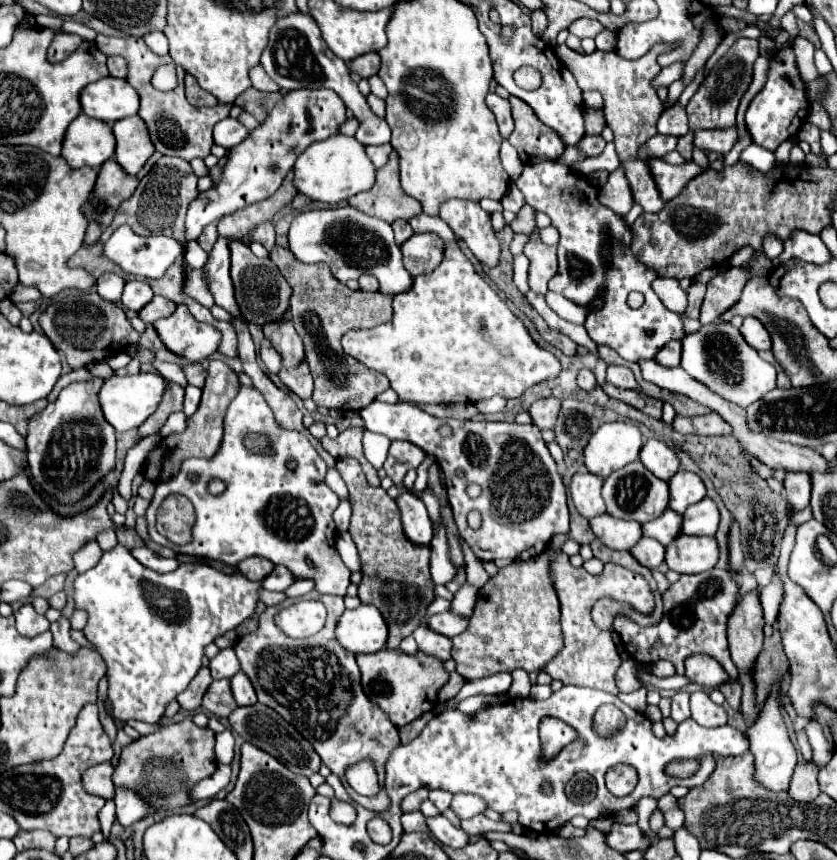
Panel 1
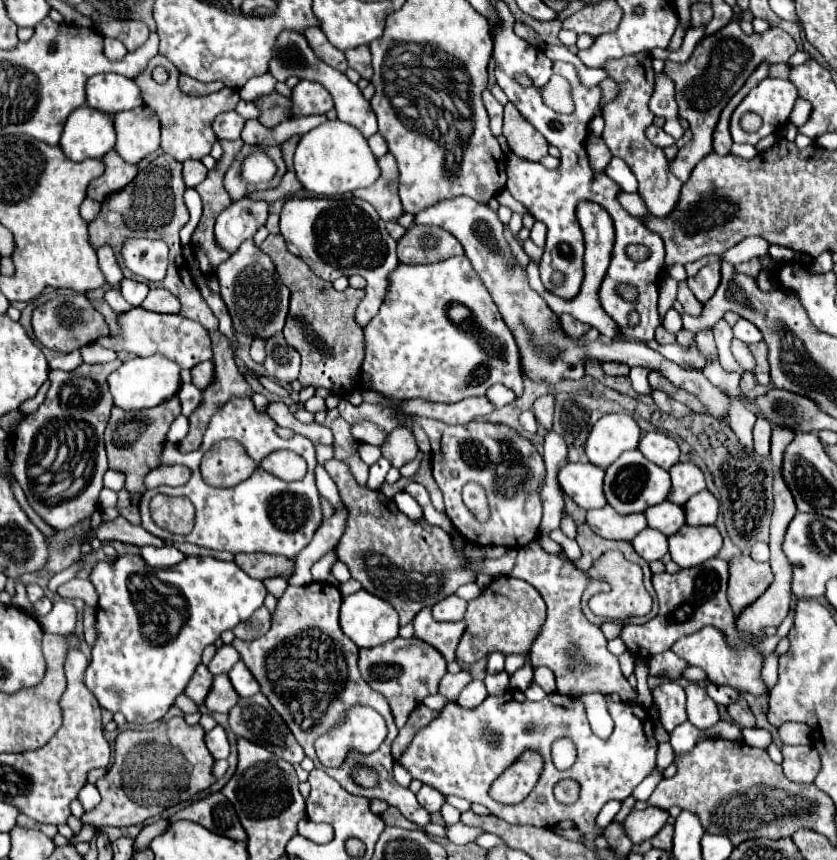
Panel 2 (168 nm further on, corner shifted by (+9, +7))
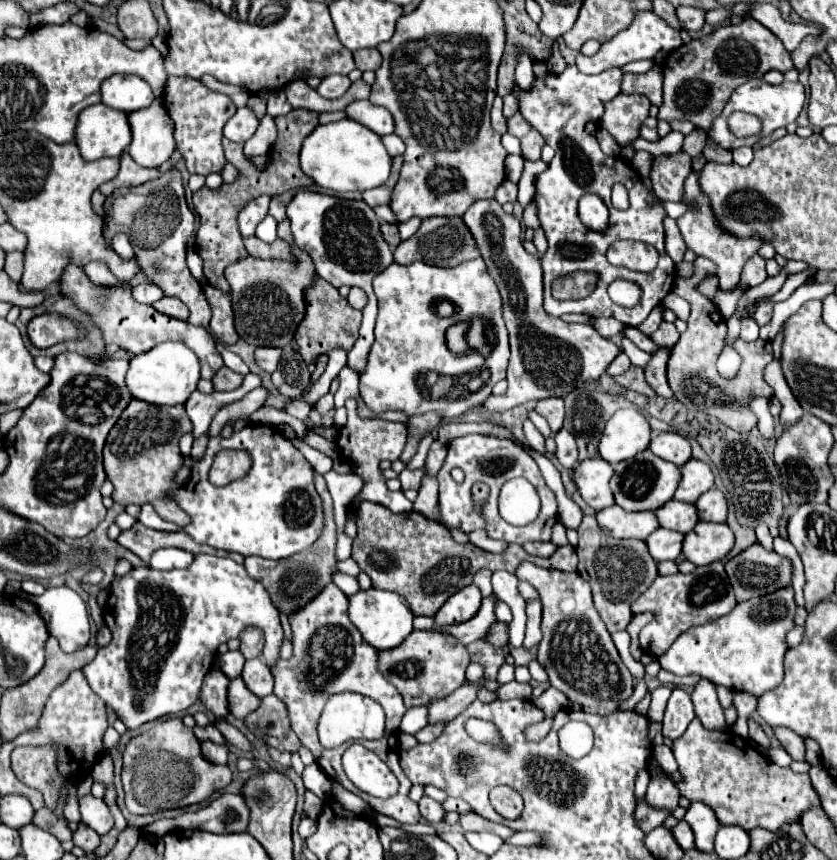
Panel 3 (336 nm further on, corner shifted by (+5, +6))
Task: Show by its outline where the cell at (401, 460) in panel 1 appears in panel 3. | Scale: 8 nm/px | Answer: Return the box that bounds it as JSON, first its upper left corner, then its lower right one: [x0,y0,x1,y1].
[400,411,442,463]

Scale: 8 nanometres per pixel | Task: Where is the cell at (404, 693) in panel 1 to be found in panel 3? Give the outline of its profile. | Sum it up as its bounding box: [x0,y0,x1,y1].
[380,629,470,709]

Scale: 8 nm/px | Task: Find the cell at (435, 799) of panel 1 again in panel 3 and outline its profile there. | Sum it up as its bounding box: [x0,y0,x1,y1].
[420,797,444,823]

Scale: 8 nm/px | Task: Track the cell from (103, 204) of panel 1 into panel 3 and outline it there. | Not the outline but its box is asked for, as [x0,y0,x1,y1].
[100,151,160,197]

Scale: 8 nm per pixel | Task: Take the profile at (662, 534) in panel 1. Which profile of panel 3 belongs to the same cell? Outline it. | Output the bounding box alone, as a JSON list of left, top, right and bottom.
[658,501,698,533]

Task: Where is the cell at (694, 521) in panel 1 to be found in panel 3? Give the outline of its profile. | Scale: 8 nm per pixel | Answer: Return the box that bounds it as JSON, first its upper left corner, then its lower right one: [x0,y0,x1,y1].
[696,489,728,523]

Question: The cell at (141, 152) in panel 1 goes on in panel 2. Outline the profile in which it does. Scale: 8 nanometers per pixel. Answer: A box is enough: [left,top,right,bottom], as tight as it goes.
[114,106,160,164]

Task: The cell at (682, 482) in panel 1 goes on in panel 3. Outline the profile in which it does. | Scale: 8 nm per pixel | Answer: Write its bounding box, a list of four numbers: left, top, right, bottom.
[674,459,714,503]

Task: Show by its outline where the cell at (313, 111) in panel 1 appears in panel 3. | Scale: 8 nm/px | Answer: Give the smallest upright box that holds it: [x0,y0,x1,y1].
[316,75,352,99]

